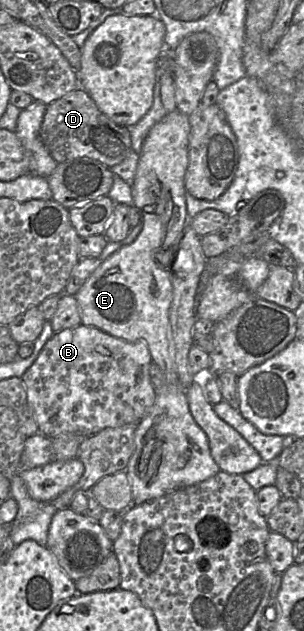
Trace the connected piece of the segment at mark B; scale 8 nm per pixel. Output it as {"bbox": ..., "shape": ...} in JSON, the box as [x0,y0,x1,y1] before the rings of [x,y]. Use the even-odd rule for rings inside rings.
{"bbox":[21,324,156,439],"shape":[[[83,324],[56,332],[21,377],[39,433],[50,439],[62,433],[81,433],[88,437],[104,428],[138,425],[149,413],[156,399],[156,391],[149,375],[151,363],[149,348],[143,341],[125,341]]]}

